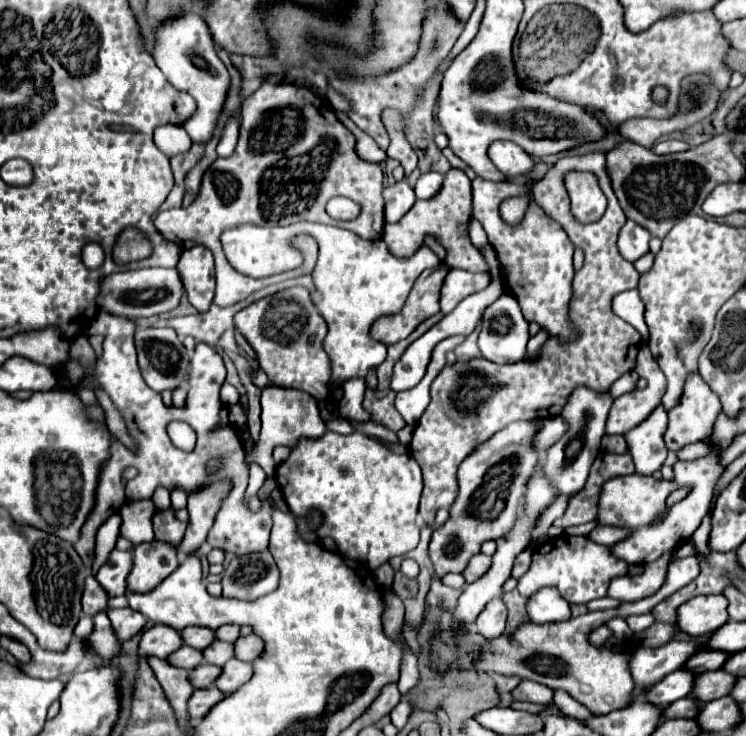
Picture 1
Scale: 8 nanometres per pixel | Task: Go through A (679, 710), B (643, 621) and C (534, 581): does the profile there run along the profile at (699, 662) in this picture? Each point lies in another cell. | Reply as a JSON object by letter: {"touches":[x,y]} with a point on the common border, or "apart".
{"A":"apart","B":"apart","C":"apart"}

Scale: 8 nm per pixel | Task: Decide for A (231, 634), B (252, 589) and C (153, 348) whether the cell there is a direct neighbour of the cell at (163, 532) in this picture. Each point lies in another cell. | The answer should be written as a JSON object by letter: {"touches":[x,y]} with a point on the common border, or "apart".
{"A":"apart","B":"apart","C":"apart"}

